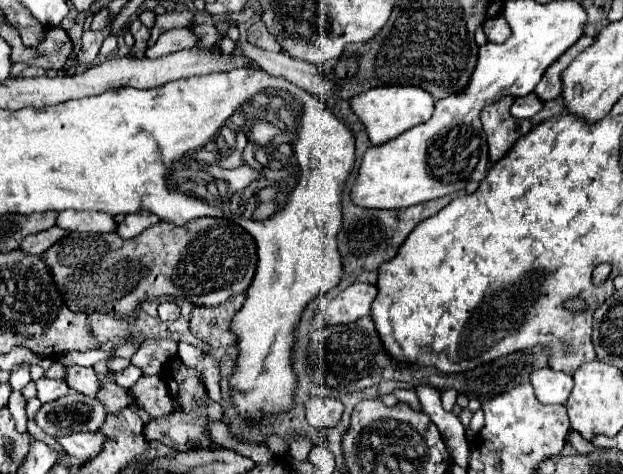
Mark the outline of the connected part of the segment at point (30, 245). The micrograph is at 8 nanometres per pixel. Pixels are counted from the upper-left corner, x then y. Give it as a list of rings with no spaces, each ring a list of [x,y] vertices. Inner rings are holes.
[[[51,227],[47,231],[41,231],[37,235],[29,235],[27,239],[23,239],[19,249],[29,253],[29,255],[41,255],[53,243],[57,243],[57,239],[61,239],[61,235],[67,235],[67,231],[59,231],[59,227]]]

